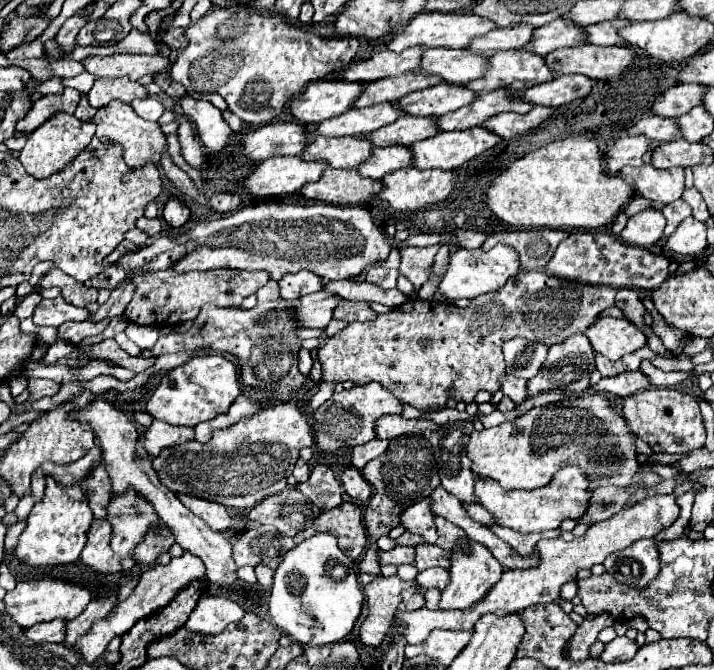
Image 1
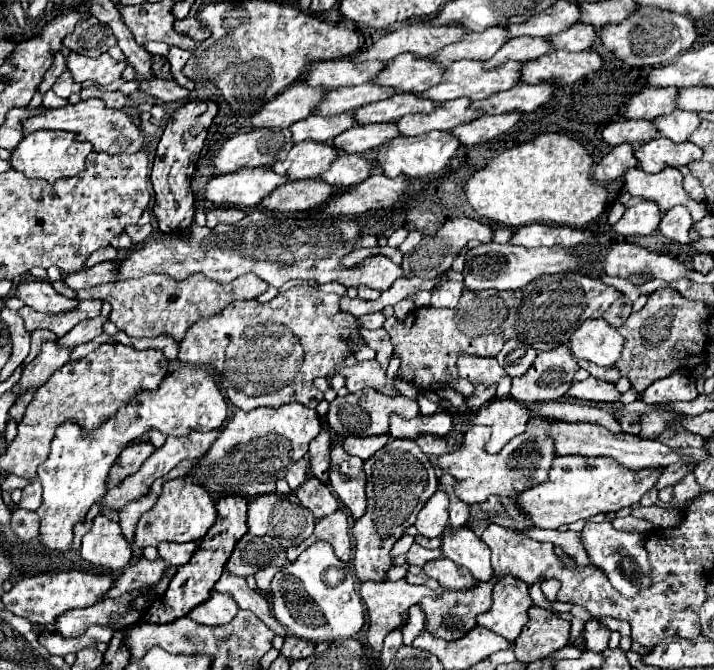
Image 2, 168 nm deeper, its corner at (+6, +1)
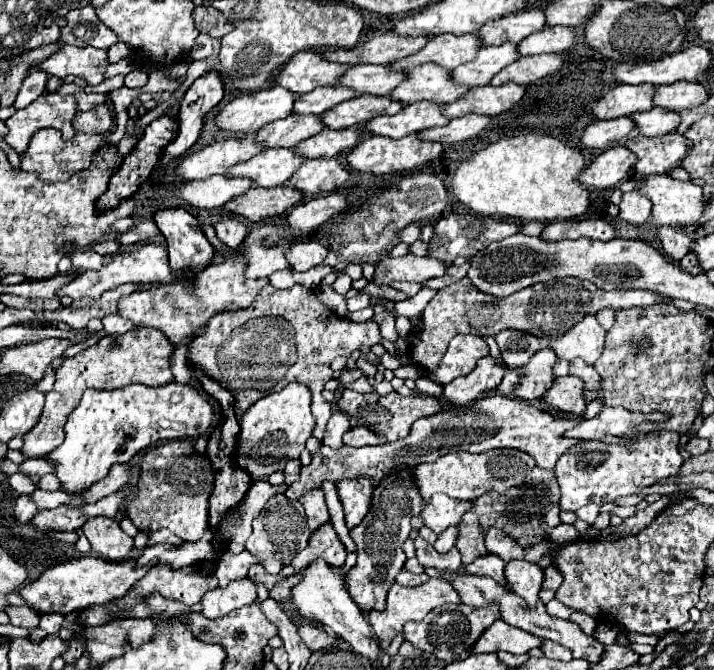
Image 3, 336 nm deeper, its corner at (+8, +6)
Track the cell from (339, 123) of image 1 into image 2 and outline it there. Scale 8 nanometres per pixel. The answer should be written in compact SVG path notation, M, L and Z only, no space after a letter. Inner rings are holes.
M345 112L337 116L309 116L301 122L295 122L291 126L291 132L293 132L293 142L303 142L303 140L331 142L335 136L349 130L351 126L355 126L353 114Z

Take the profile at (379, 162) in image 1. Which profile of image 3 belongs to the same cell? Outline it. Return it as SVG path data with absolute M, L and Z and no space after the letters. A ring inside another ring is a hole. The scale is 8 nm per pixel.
M305 159L301 167L287 181L289 187L301 191L305 197L327 195L349 179L345 165L333 159Z

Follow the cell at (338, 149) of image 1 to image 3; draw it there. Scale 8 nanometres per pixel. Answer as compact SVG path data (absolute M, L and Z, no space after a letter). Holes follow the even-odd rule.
M263 149L249 161L233 165L233 169L229 169L227 175L251 179L255 187L269 189L285 185L303 161L305 157L295 155L291 149Z

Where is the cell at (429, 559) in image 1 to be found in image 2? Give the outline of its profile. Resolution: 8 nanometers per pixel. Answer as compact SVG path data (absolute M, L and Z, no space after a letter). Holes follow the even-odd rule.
M439 558L439 560L427 562L427 566L423 566L423 572L427 576L439 580L441 586L453 588L453 590L471 588L475 584L475 578L469 574L469 570L459 566L459 564L455 564L449 558Z

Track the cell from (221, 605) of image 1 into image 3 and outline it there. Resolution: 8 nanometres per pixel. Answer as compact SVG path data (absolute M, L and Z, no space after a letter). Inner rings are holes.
M249 579L233 581L229 587L217 587L203 595L203 615L207 619L225 617L227 613L257 601L257 587Z

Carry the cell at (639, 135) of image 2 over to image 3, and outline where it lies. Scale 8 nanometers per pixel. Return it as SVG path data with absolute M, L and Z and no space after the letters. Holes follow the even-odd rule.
M631 117L595 121L583 131L581 143L589 149L607 149L617 143L625 143L631 133L635 133L635 123Z

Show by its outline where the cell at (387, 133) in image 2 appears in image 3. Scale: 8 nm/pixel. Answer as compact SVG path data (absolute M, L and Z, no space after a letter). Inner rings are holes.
M323 129L321 133L301 141L301 145L297 145L293 151L301 157L307 159L331 159L337 157L341 151L349 151L357 145L359 141L359 131L355 129Z

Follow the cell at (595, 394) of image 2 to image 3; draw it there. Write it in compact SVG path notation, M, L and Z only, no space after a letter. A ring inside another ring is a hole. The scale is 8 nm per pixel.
M557 377L553 385L549 387L549 393L545 393L543 401L551 405L553 409L569 415L569 417L581 417L585 411L583 401L583 383L577 377Z

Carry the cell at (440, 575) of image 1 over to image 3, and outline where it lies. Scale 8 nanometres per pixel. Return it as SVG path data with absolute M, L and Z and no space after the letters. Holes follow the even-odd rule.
M401 571L401 573L397 575L397 583L403 585L403 587L417 587L417 585L423 585L427 579L429 579L427 573L415 575L415 573L409 573L409 571Z

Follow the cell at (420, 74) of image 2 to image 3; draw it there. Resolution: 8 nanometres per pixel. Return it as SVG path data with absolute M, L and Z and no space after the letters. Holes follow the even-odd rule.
M353 65L353 67L349 67L349 69L339 77L337 85L349 87L349 89L353 89L353 91L359 93L359 95L369 93L369 95L383 95L383 97L387 97L403 79L405 79L405 75L403 75L401 71L393 71L393 69L389 69L387 65Z

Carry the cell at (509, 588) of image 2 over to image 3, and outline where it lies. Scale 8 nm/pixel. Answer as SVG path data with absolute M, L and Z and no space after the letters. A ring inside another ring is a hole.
M513 559L505 567L505 577L507 577L507 583L517 583L517 595L523 597L529 607L537 603L539 599L537 593L545 579L545 573L537 563Z

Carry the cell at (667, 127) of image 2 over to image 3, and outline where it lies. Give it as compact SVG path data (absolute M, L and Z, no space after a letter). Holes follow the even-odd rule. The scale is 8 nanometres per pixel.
M653 107L651 111L645 113L633 113L631 119L637 125L637 131L645 137L659 137L663 133L659 131L669 131L673 133L681 121L679 113L669 111L669 109L661 109L661 107Z

